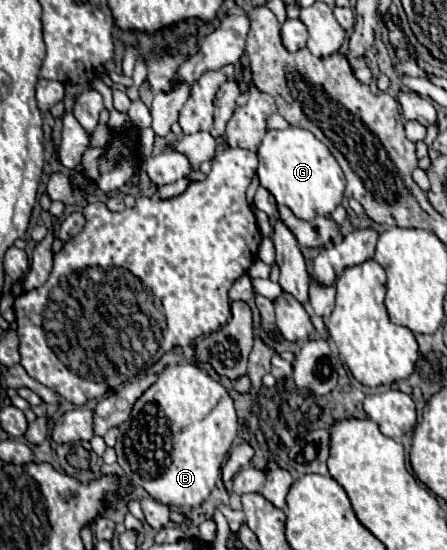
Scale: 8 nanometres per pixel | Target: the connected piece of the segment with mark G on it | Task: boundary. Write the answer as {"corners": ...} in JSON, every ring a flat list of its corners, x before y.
{"corners":[[287,127,283,131,269,129,257,151,259,181,275,197,287,205,299,219,311,221,319,215,329,215,343,199,345,175,331,151,307,129]]}

